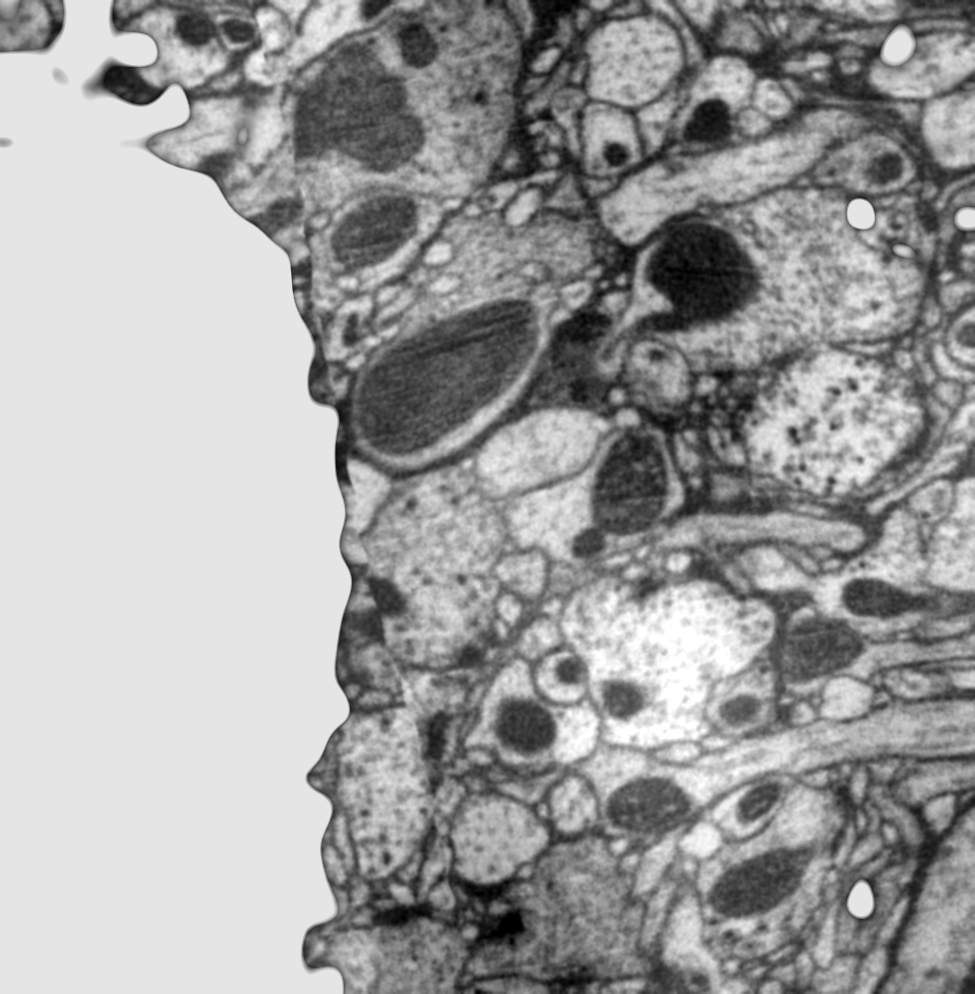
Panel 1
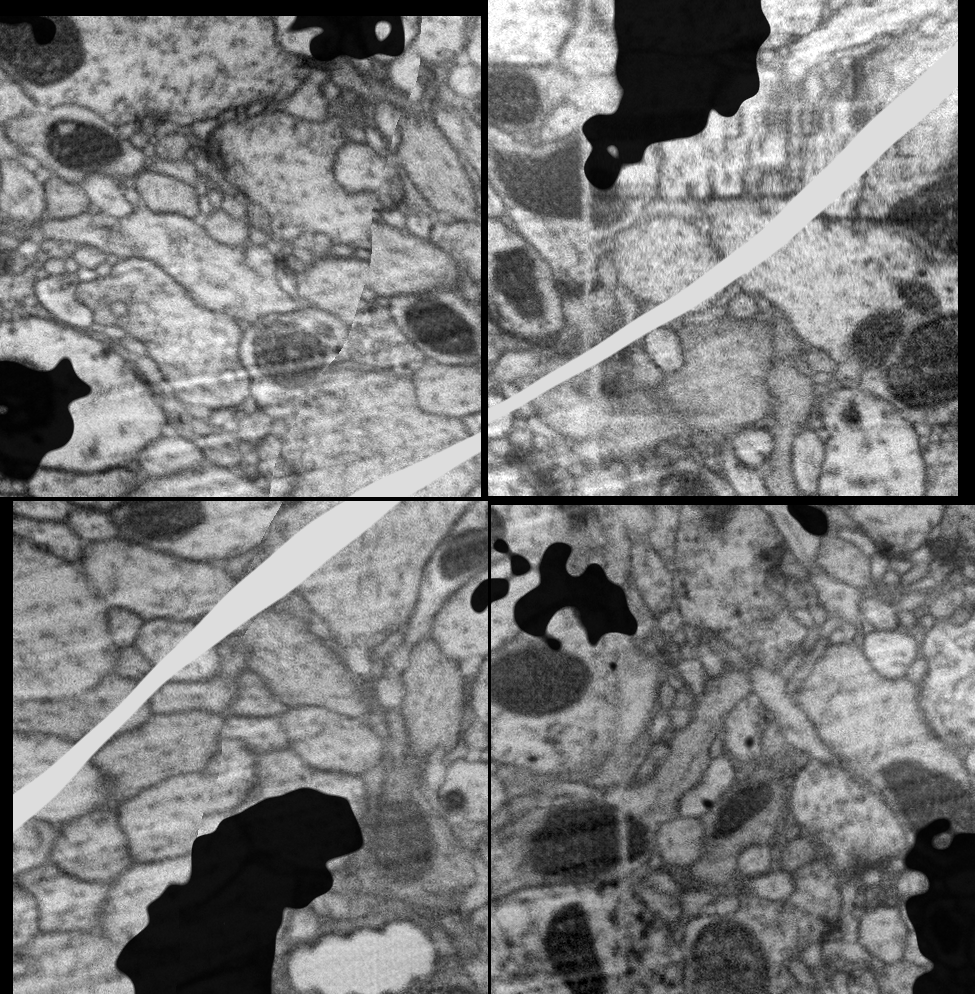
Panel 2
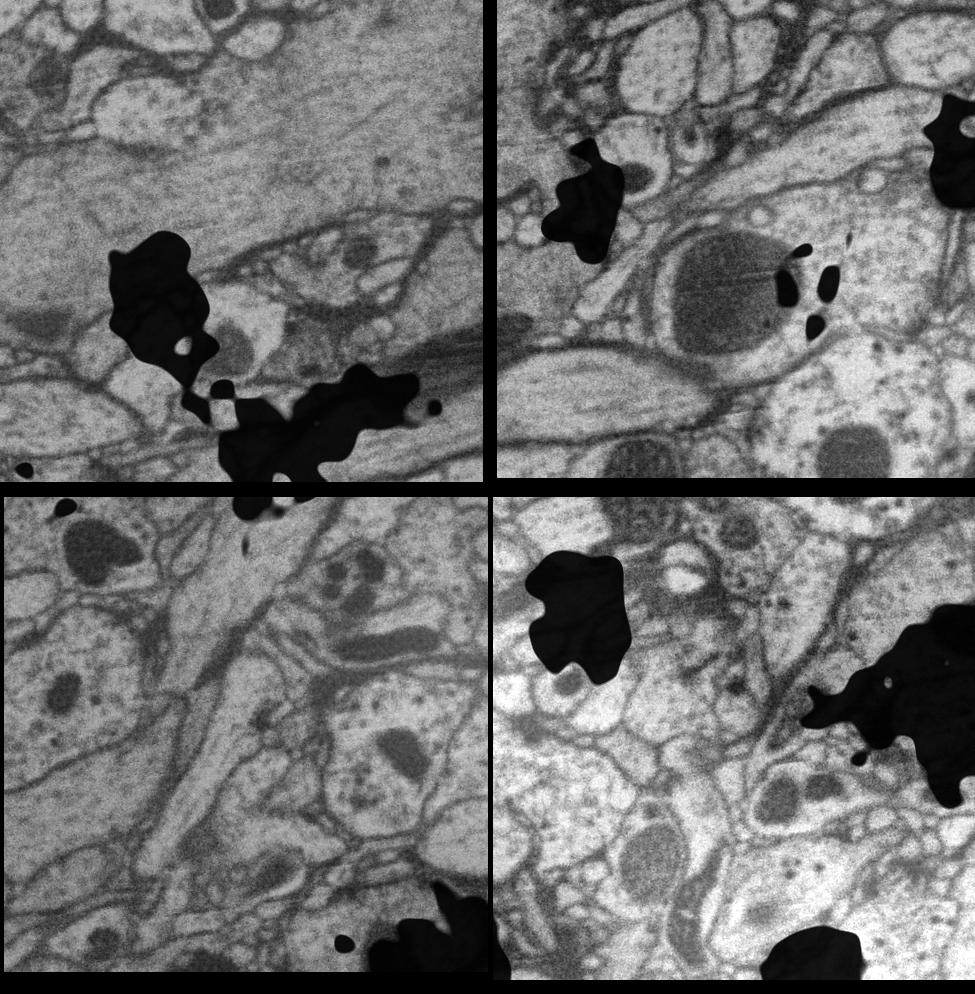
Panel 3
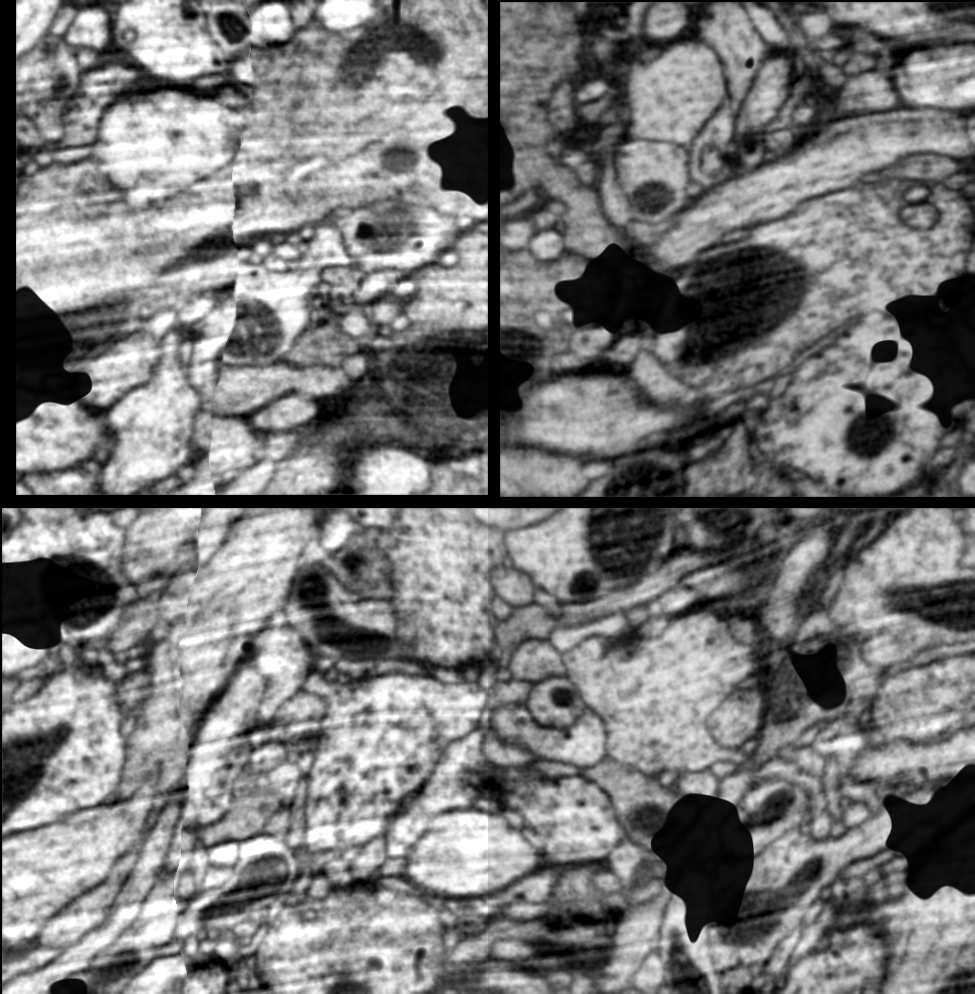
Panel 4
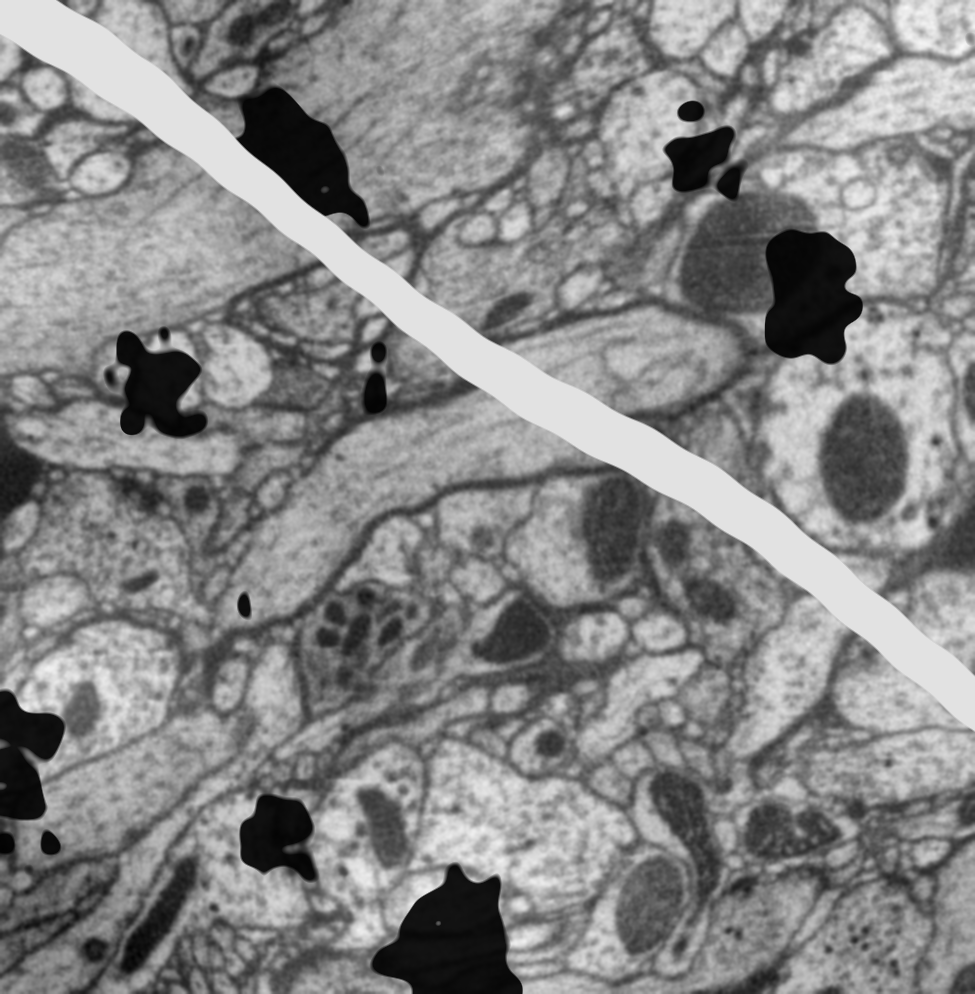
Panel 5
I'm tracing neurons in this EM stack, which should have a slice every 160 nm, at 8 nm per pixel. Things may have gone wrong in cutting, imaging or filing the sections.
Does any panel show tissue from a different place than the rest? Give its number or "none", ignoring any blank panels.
2

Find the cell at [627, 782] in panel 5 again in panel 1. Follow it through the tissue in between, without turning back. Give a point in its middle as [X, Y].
[636, 797]

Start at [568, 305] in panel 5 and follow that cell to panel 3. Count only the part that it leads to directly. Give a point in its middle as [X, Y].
[596, 299]

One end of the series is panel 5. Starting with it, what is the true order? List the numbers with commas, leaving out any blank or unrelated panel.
5, 3, 4, 1

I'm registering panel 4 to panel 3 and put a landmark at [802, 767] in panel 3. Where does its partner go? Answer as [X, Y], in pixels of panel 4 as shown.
[780, 775]

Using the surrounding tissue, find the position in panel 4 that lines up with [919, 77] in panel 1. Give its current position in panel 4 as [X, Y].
[947, 82]

